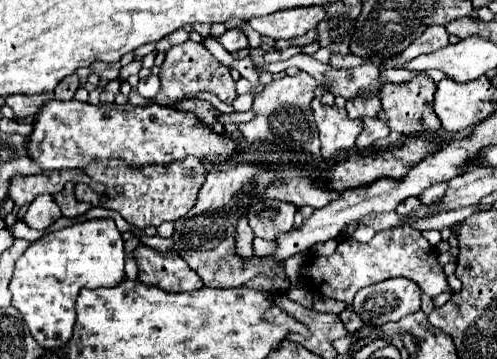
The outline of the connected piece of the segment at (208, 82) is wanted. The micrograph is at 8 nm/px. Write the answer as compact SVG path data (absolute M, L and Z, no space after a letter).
M191 40L167 50L165 62L159 72L159 80L161 80L161 90L155 98L151 98L151 102L159 104L159 106L173 108L177 102L185 100L185 98L193 98L199 92L211 92L225 104L231 104L237 96L235 94L235 80L231 78L229 70L221 62L217 62L203 44L197 44Z

